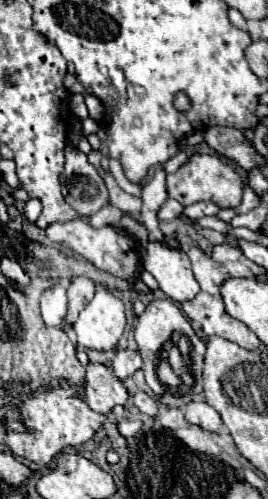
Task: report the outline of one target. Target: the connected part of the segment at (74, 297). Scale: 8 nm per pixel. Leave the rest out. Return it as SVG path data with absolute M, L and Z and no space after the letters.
M78 276L70 282L70 286L68 286L68 316L64 320L64 326L72 324L78 318L80 310L94 298L94 290L96 290L96 284L86 276Z

